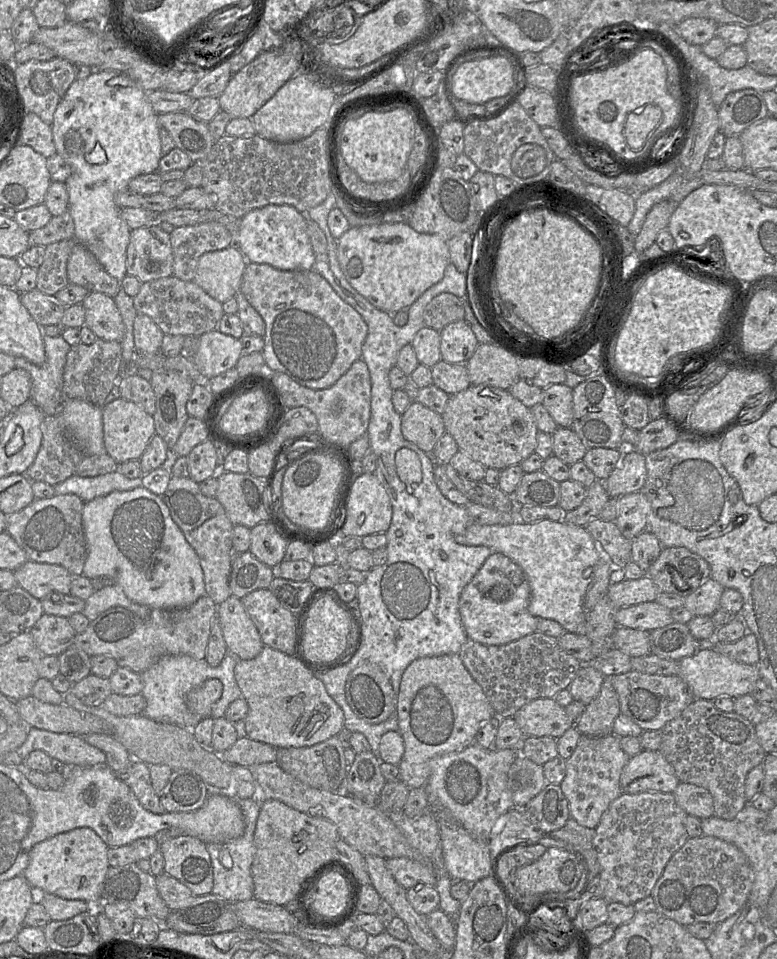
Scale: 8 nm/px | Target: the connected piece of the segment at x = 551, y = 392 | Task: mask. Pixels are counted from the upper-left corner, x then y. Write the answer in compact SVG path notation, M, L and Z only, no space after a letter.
M553 384L543 389L542 405L558 427L571 427L573 420L572 389L567 385Z

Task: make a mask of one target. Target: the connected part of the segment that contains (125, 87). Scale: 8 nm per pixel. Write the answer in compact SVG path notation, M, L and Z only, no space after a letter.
M94 70L91 75L85 79L76 79L66 91L64 97L59 102L54 113L51 125L56 153L64 158L71 167L71 175L65 181L69 194L70 212L74 221L74 239L77 243L85 246L103 266L106 272L117 279L119 282L127 275L126 270L126 252L130 241L131 229L120 216L120 207L114 201L115 194L121 189L126 189L129 181L140 174L157 172L159 161L162 158L160 142L160 126L158 123L158 114L154 111L151 103L148 101L146 91L139 86L127 73L116 70Z

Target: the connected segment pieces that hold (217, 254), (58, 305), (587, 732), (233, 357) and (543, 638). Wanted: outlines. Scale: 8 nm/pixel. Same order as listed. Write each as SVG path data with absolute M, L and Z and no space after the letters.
M236 245L206 252L198 259L193 282L220 303L235 297L247 260Z
M38 289L21 293L20 300L32 318L42 327L58 325L67 308L54 295L47 295Z
M604 677L598 696L586 705L575 727L582 736L606 736L613 733L614 720L620 713L618 695L611 678Z
M212 330L198 337L193 362L204 380L210 380L236 367L242 356L242 343L230 335Z
M533 632L518 640L502 645L485 645L471 639L462 645L459 656L471 676L481 686L495 716L500 719L513 717L524 705L540 698L553 698L559 691L569 687L583 664L567 654L558 644L558 639L540 632Z

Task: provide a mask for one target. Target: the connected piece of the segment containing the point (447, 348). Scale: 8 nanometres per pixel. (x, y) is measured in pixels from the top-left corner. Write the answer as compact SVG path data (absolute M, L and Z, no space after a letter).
M464 320L452 322L439 332L441 359L448 363L465 364L479 345L473 330Z

